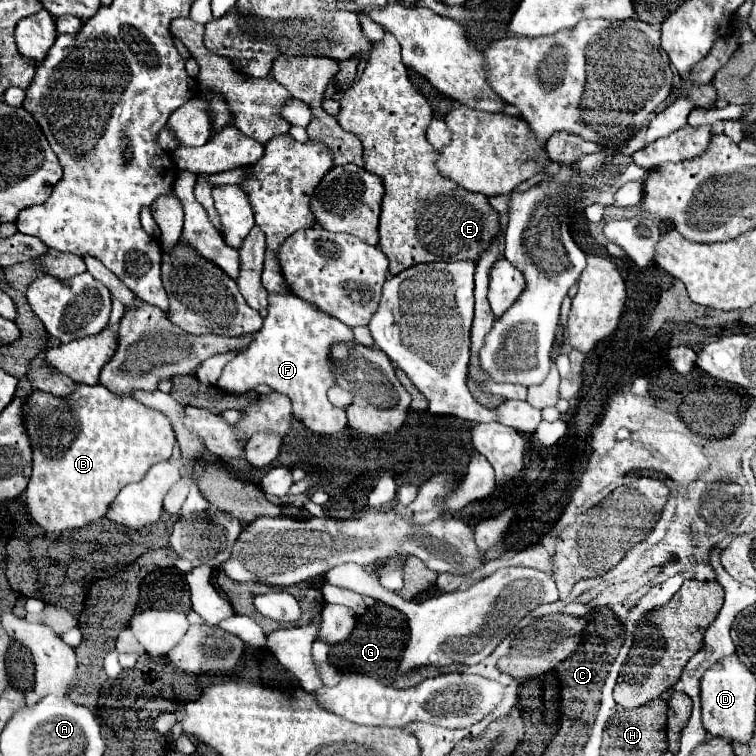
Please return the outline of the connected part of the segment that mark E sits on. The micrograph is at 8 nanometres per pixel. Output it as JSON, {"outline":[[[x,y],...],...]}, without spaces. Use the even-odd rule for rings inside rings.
{"outline":[[[385,31],[383,39],[371,45],[371,51],[365,59],[367,65],[361,79],[357,81],[357,85],[349,87],[349,91],[341,99],[339,125],[359,137],[359,141],[363,143],[365,169],[383,179],[385,195],[379,221],[379,249],[389,259],[389,273],[397,275],[403,269],[425,261],[477,261],[485,245],[495,237],[499,229],[499,213],[491,209],[485,195],[463,191],[463,187],[445,179],[437,171],[435,159],[439,157],[439,153],[425,139],[425,131],[433,113],[427,99],[409,81],[407,69],[401,61],[401,47],[395,41],[395,35]]]}

